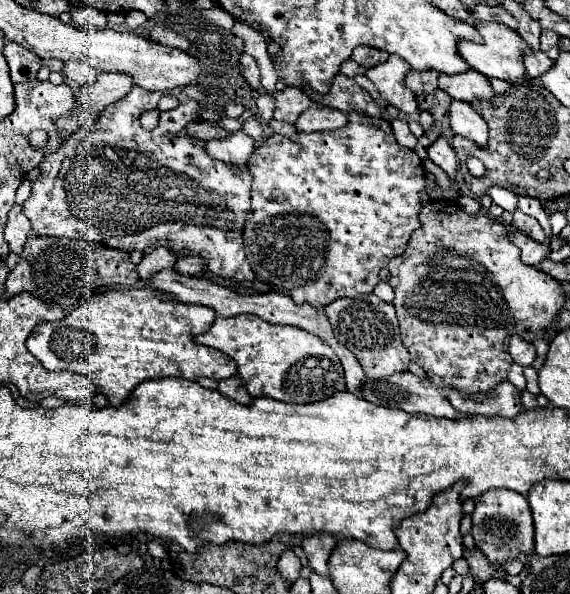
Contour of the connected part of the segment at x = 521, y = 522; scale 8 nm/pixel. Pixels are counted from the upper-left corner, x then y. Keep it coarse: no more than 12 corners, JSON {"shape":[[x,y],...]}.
{"shape":[[524,494],[476,500],[472,536],[490,564],[534,552]]}

